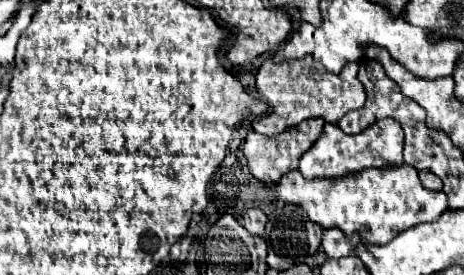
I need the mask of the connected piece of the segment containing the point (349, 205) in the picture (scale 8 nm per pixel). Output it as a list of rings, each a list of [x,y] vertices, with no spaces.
[[[408,164],[398,166],[396,170],[368,168],[360,174],[338,178],[336,182],[328,182],[328,178],[306,180],[298,170],[292,170],[276,182],[274,192],[284,204],[302,208],[310,222],[322,228],[340,228],[348,236],[358,232],[362,242],[390,242],[398,232],[404,232],[418,222],[430,222],[448,208],[444,192],[424,190],[418,172]]]

